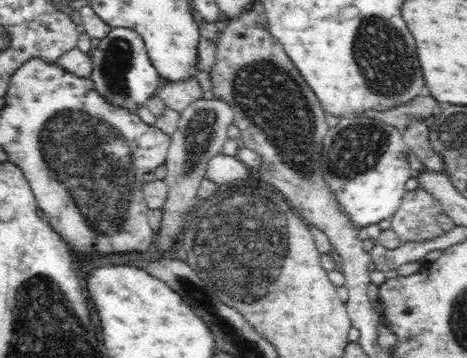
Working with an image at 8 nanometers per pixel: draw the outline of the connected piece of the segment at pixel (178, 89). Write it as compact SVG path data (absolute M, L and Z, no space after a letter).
M192 77L188 82L170 82L166 84L164 88L157 90L156 96L162 100L165 108L182 114L194 100L200 100L207 95L200 90L195 77Z

